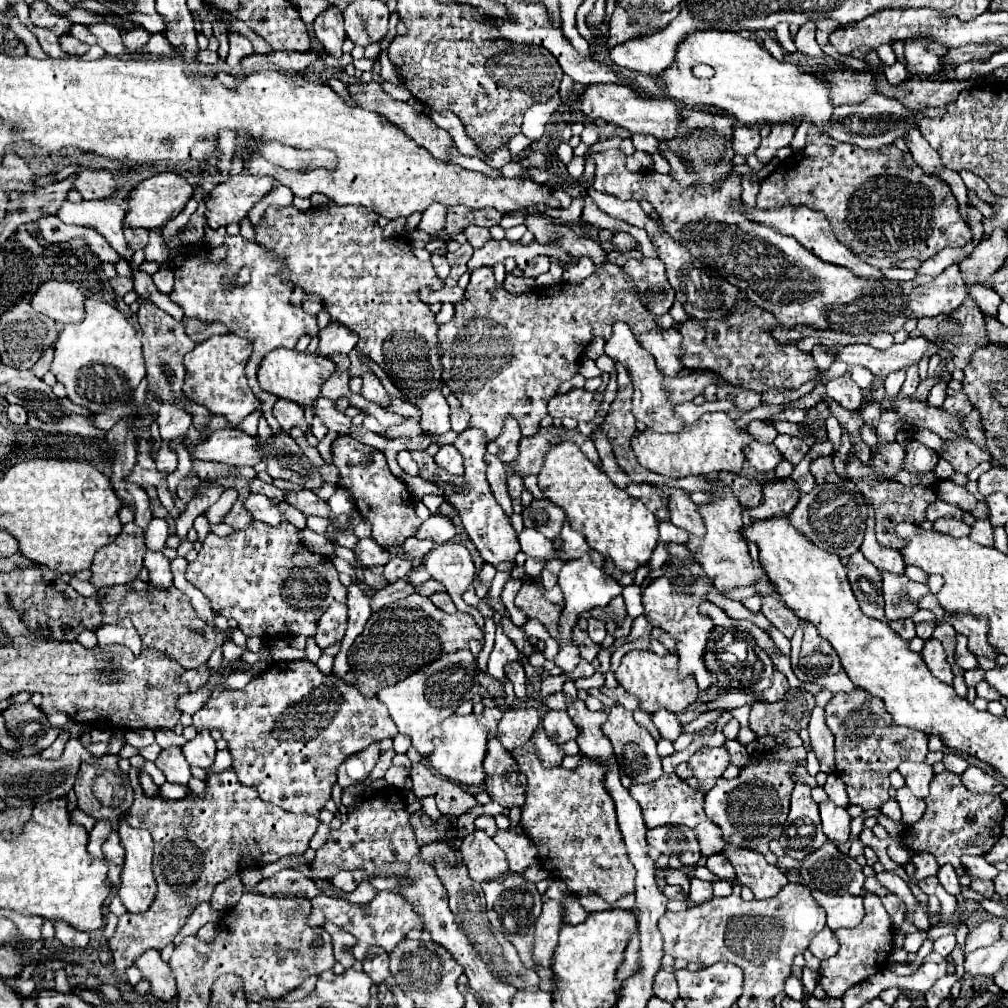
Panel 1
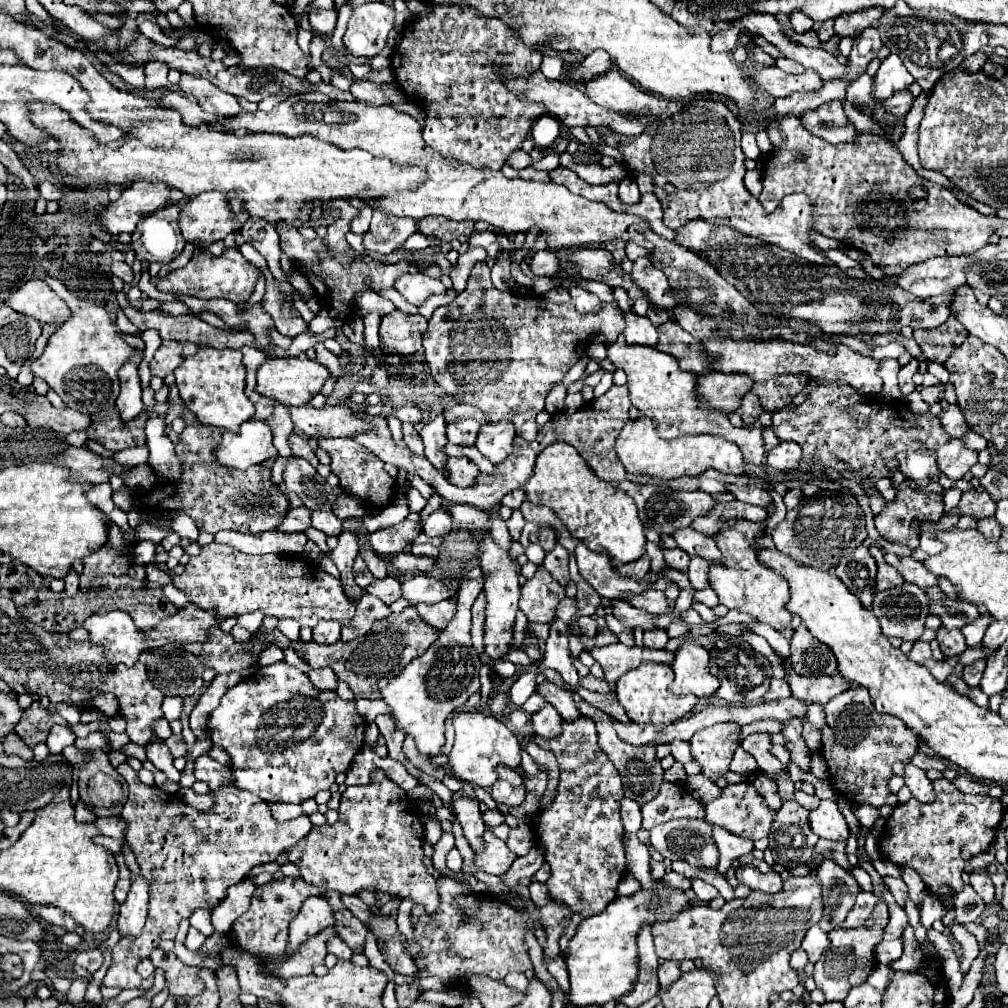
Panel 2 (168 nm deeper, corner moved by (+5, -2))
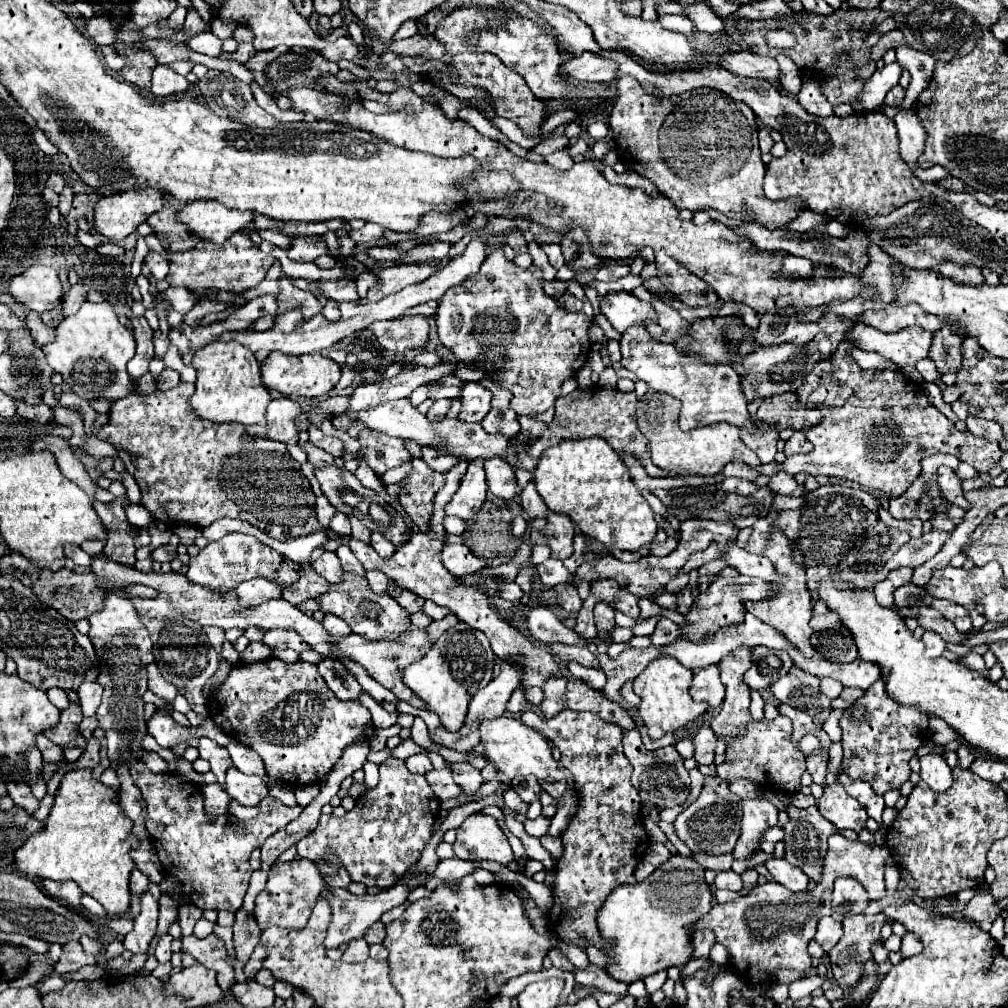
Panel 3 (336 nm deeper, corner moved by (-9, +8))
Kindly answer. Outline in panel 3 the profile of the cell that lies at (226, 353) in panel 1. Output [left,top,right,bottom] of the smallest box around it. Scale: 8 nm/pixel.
[191,342,271,424]

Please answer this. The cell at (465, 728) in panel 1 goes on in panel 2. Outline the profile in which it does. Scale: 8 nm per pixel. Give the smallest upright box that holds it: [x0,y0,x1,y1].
[447,712,521,788]

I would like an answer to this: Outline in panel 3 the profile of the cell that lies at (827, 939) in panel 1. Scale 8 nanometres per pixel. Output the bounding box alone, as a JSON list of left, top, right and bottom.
[815,916,841,952]

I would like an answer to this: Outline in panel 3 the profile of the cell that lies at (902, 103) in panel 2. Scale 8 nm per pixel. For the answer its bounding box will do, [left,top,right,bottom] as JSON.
[885,86,905,106]

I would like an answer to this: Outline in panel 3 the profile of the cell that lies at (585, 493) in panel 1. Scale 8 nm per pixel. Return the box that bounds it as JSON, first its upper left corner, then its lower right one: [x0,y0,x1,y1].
[533,438,657,550]

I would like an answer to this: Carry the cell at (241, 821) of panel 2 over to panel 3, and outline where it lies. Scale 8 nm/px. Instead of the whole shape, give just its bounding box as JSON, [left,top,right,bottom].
[131,760,303,936]

